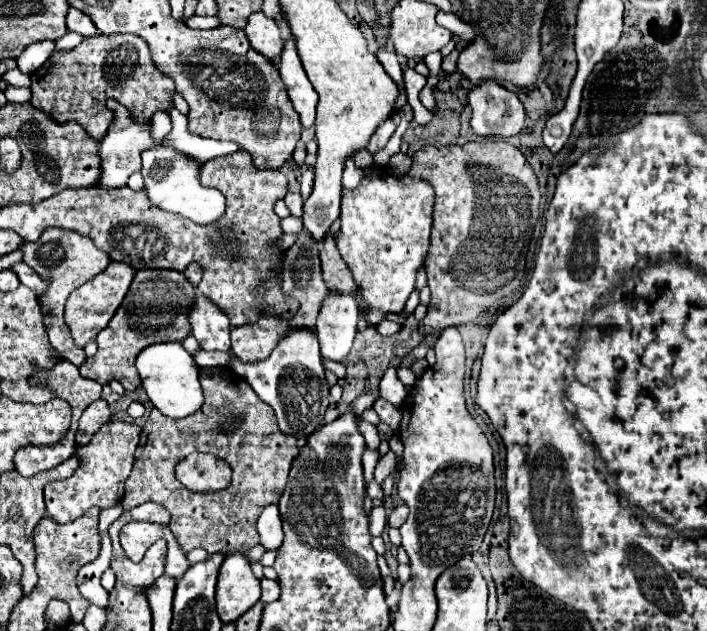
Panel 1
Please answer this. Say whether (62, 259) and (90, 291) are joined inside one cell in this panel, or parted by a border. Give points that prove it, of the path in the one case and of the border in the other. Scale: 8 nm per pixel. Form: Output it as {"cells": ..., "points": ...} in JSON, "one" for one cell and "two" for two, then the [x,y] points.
{"cells":"two","points":[[83,349],[74,343],[70,328],[65,322],[64,309],[66,301],[73,290],[92,280],[97,274],[104,272],[110,261]]}

